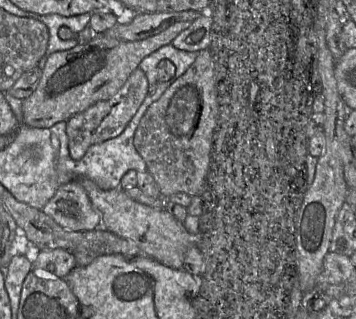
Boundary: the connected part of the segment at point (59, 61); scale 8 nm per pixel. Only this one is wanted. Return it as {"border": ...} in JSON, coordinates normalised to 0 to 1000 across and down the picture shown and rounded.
{"border":[[[503,66],[452,100],[382,129],[340,129],[298,107],[264,107],[244,135],[140,169],[124,197],[98,285],[62,317],[65,389],[90,401],[140,401],[194,376],[278,317],[303,313],[348,266],[362,235],[416,172],[480,138],[539,66]]]}

